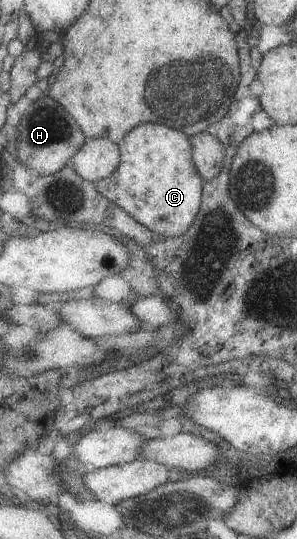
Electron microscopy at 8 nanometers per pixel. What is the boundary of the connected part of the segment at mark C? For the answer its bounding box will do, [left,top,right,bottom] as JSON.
[96,125,204,237]

